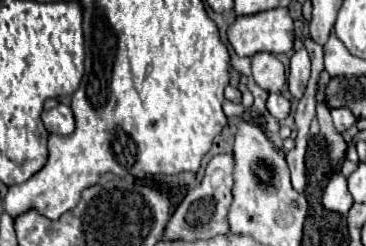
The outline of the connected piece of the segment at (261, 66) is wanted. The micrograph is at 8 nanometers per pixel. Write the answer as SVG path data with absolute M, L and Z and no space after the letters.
M255 53L251 57L251 67L253 79L261 89L269 93L279 93L285 85L285 67L273 53Z

